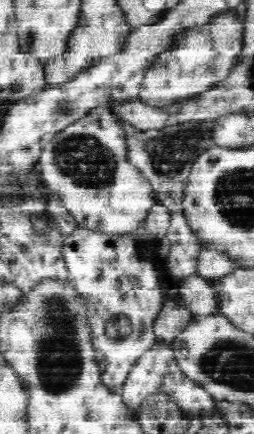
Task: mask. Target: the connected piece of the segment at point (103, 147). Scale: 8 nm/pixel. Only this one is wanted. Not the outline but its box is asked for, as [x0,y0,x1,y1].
[39,106,155,237]

